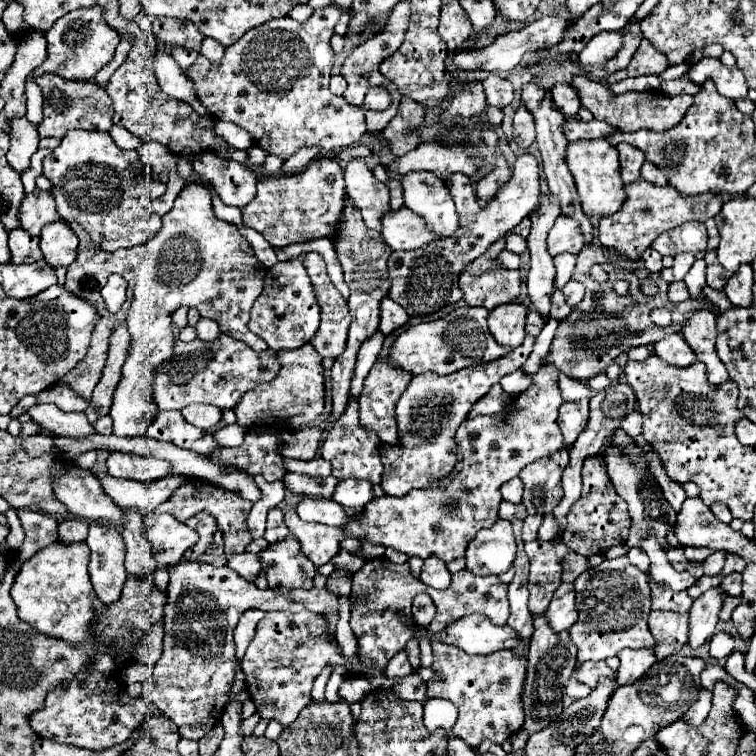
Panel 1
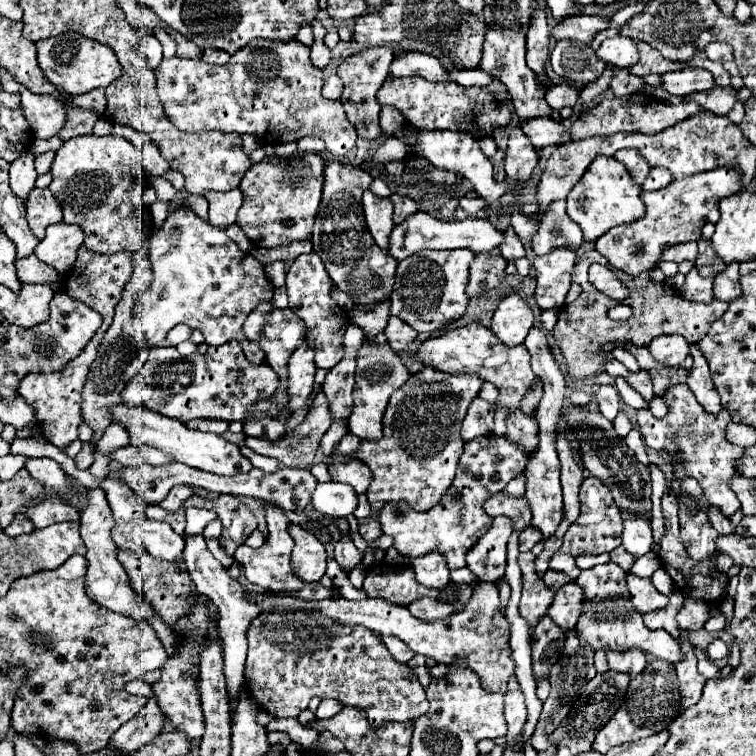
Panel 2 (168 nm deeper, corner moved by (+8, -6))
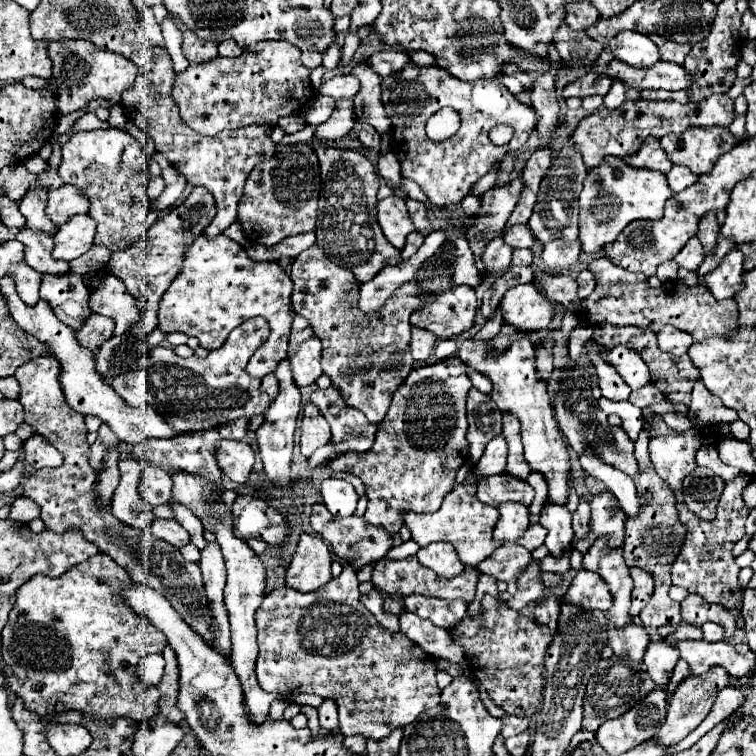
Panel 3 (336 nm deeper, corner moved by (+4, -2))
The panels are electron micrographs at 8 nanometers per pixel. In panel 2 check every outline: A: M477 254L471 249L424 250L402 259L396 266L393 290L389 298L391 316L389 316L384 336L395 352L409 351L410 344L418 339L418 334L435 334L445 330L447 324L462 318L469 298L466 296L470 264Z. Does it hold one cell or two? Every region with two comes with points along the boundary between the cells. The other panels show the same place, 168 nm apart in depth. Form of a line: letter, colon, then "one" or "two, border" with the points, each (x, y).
A: two, border (391, 316), (398, 316), (418, 333)

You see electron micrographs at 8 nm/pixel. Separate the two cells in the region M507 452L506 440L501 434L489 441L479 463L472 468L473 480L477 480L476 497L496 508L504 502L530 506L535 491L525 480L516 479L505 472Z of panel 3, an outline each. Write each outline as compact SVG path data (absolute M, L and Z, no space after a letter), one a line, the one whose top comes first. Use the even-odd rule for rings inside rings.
M501 434L489 441L479 463L472 468L473 480L482 480L484 477L505 472L507 452L506 440Z
M507 472L493 474L477 480L476 497L486 505L499 507L504 502L517 502L530 506L535 491L523 479L516 479Z

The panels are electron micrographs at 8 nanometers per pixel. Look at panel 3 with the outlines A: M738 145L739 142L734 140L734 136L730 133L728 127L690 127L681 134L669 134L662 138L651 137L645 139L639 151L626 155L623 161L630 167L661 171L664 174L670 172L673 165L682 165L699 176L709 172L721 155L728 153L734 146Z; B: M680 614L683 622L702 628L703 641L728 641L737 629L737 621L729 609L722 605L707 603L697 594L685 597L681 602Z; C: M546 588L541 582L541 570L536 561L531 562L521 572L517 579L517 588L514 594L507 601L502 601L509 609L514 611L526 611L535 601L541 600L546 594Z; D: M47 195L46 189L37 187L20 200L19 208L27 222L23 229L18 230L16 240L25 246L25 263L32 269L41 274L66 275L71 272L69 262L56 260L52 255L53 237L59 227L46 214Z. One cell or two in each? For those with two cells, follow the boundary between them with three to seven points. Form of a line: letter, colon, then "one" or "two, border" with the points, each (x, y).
A: two, border (660, 138), (661, 148), (673, 164)
B: two, border (701, 627), (706, 622), (713, 621), (723, 629), (724, 638)
C: one
D: two, border (26, 226), (48, 233), (52, 237)

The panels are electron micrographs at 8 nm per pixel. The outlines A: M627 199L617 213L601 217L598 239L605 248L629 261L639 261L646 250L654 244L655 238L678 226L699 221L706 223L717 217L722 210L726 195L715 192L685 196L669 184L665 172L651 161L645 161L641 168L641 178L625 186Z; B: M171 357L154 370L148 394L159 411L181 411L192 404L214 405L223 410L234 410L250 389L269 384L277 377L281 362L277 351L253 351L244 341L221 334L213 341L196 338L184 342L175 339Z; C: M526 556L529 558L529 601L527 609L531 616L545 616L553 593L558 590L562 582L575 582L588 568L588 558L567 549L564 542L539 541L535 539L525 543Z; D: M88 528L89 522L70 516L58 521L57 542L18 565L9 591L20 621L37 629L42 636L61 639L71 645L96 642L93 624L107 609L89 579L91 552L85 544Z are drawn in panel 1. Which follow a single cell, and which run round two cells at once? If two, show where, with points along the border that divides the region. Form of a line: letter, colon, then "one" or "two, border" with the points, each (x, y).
A: two, border (640, 178), (645, 178), (649, 182), (658, 185), (668, 184)
B: one
C: two, border (569, 550), (562, 559), (560, 578), (563, 581)
D: two, border (57, 542), (66, 544), (79, 541), (84, 542)

